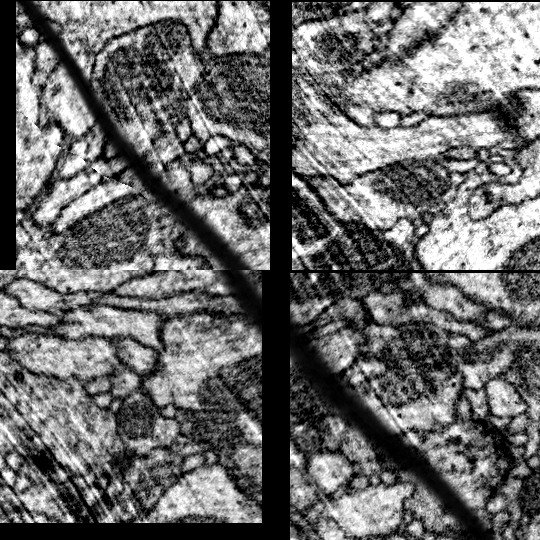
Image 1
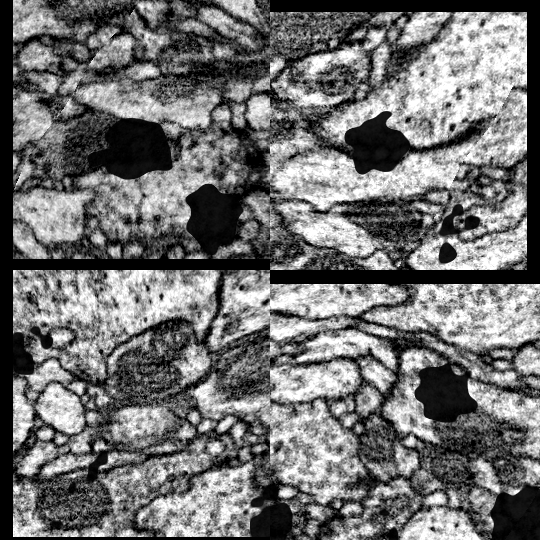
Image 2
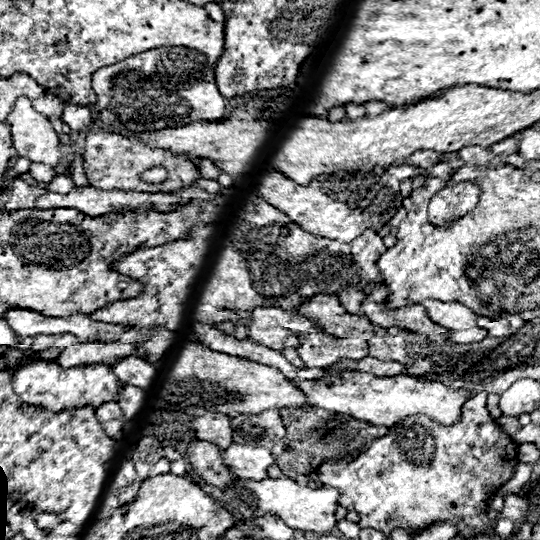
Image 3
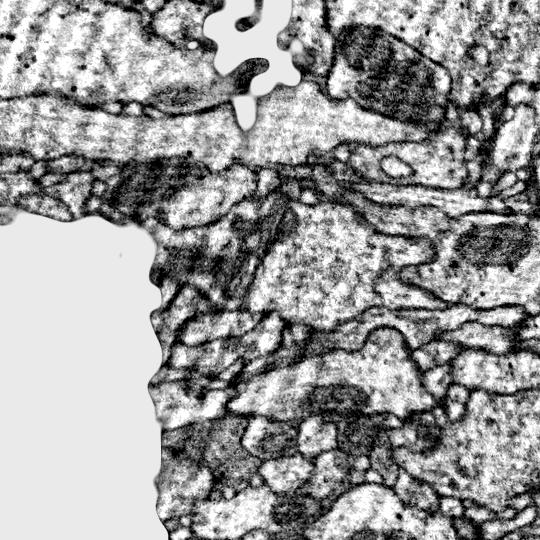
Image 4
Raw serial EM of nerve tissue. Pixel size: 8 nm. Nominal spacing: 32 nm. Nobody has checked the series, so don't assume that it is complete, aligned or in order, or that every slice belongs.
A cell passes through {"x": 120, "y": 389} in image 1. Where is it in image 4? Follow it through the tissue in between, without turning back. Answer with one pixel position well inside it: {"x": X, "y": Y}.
{"x": 435, "y": 383}

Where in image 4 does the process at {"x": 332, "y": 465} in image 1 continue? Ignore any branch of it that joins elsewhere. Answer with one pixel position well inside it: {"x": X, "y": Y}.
{"x": 284, "y": 476}

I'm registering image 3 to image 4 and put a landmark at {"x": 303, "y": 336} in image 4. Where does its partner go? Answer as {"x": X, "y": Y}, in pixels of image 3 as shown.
{"x": 222, "y": 333}

